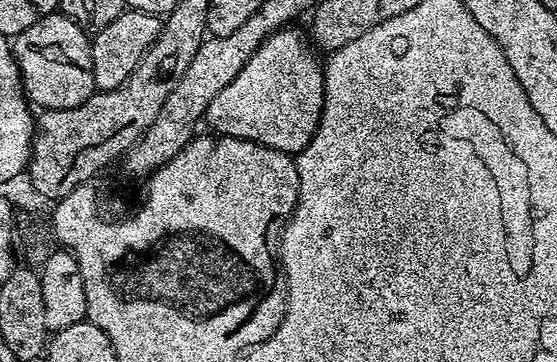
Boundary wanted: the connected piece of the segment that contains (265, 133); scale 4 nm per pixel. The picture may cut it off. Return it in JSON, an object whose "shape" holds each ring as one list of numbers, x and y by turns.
{"shape":[[297,26,280,28,247,58,247,66,211,98,204,123,209,123,213,127,210,129,219,136,254,140,290,154,303,151,319,126,325,101,325,70,316,54,310,37,306,33,304,36]]}

